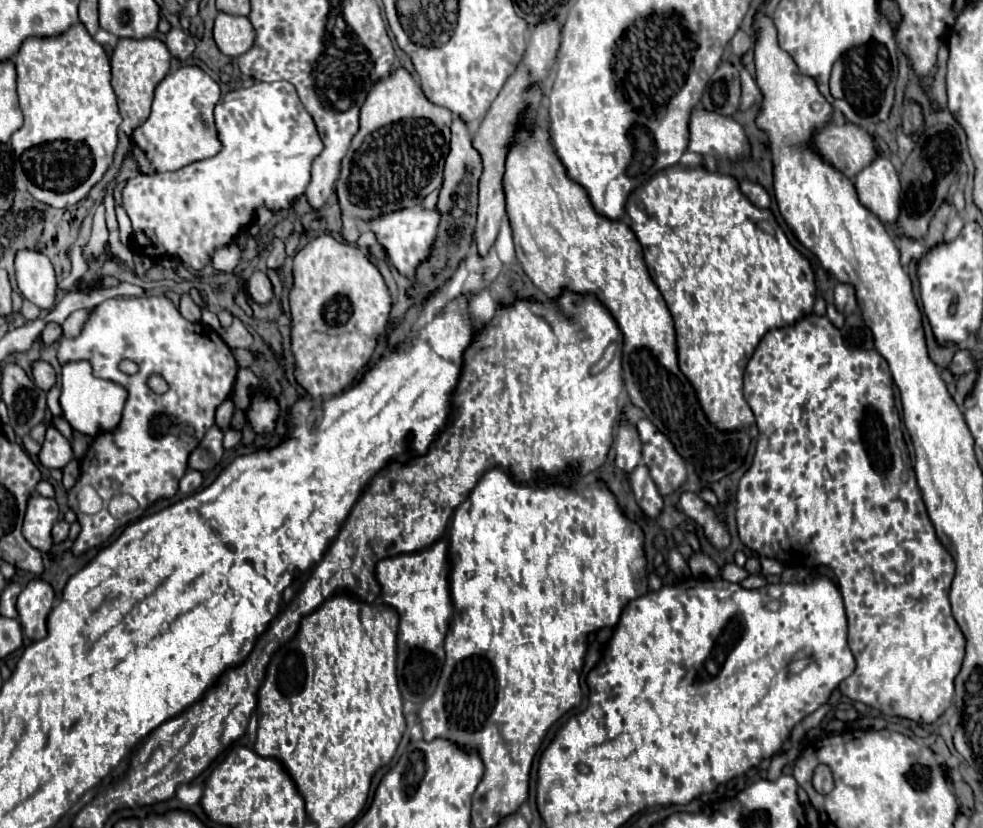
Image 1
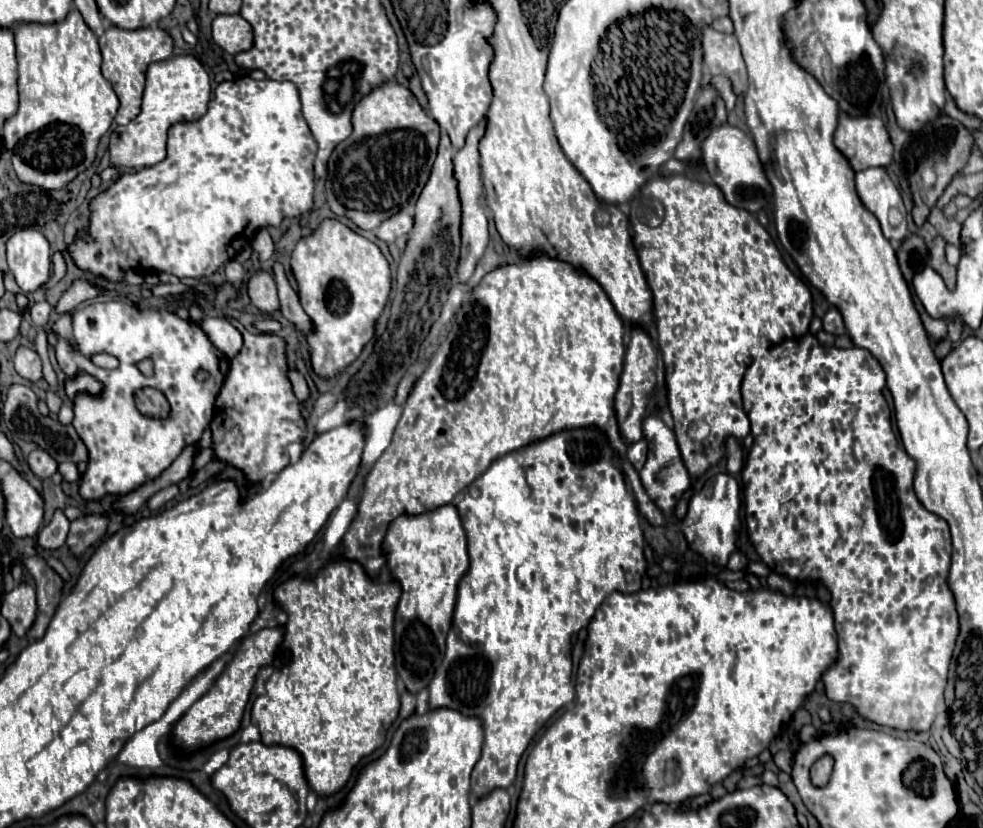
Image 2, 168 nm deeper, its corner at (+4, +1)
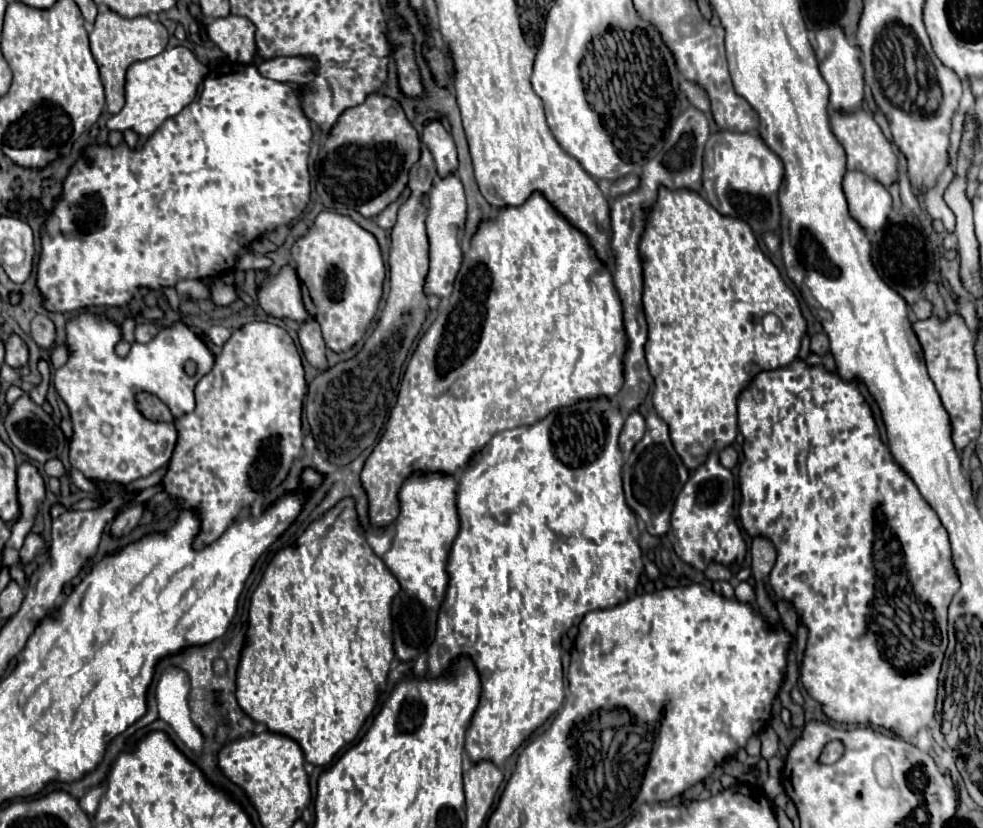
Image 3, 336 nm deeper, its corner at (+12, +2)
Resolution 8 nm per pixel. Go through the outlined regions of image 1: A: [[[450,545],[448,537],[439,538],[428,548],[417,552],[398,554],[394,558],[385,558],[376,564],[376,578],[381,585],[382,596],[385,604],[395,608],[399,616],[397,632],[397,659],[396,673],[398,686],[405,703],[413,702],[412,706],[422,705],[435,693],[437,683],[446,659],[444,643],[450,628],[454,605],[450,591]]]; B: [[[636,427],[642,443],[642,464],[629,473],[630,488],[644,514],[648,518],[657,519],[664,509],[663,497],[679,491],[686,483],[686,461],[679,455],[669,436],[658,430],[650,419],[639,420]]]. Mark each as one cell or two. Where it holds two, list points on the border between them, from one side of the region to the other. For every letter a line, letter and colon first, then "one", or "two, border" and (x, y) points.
A: one
B: two, border (642, 463), (649, 471), (650, 477), (662, 497)

